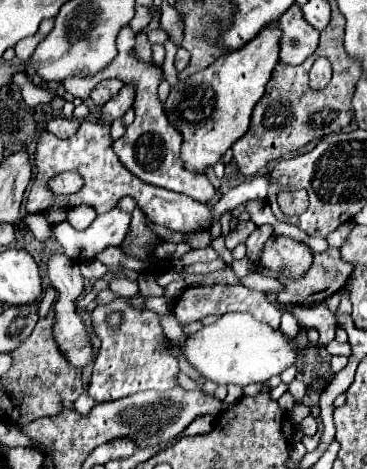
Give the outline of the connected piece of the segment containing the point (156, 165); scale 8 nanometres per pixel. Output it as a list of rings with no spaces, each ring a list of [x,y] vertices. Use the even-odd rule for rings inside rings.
[[[123,27],[121,33],[117,35],[117,57],[113,59],[113,63],[109,67],[105,67],[101,73],[93,75],[93,77],[71,77],[69,81],[63,81],[67,93],[71,97],[81,97],[81,99],[89,99],[91,91],[105,79],[121,79],[123,83],[131,83],[135,87],[135,121],[133,125],[127,127],[125,135],[121,139],[117,139],[113,143],[113,151],[119,157],[119,161],[141,181],[149,183],[149,185],[157,185],[169,191],[177,191],[177,193],[185,193],[197,201],[211,201],[215,197],[215,187],[209,183],[209,179],[205,177],[205,173],[187,169],[181,161],[181,143],[183,137],[181,133],[171,125],[171,121],[167,119],[165,107],[157,97],[157,87],[159,83],[165,79],[163,67],[153,65],[153,63],[143,63],[133,55],[135,49],[135,33],[131,31],[131,27]]]

